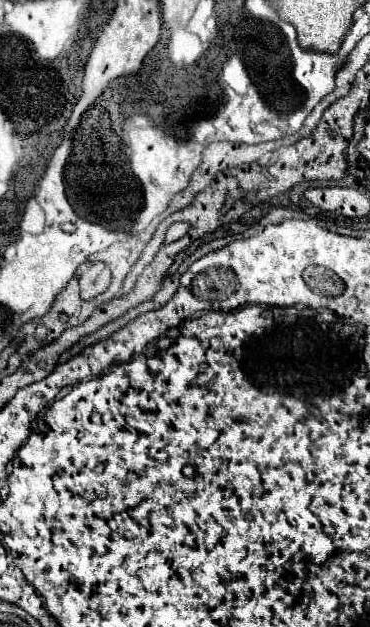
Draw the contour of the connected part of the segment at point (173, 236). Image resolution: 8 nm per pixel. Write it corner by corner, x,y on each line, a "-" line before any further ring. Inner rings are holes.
171,224
169,228
167,228
167,234
165,234
165,242
175,242
175,240
179,240
185,232
189,230
189,226
187,224

